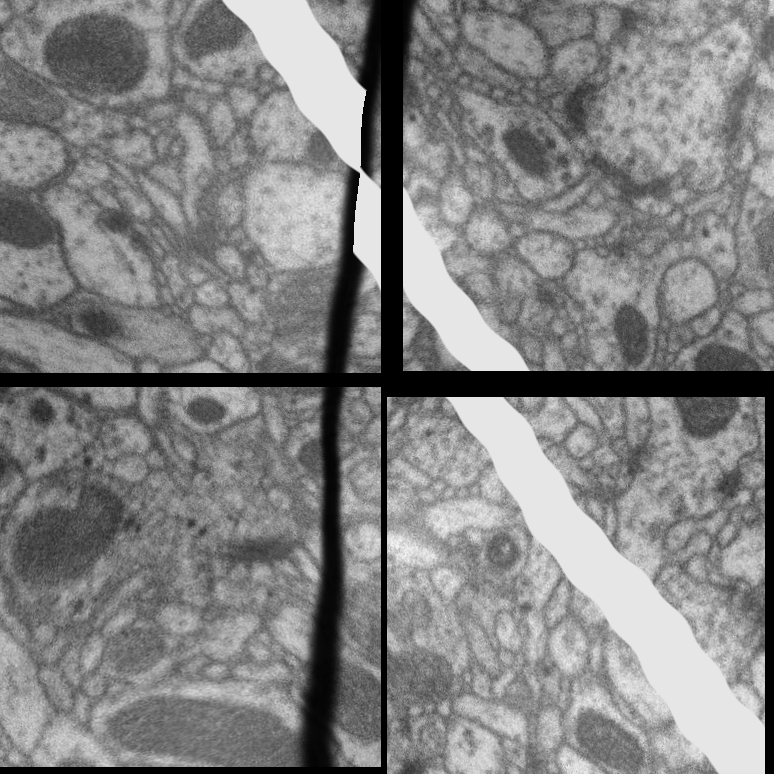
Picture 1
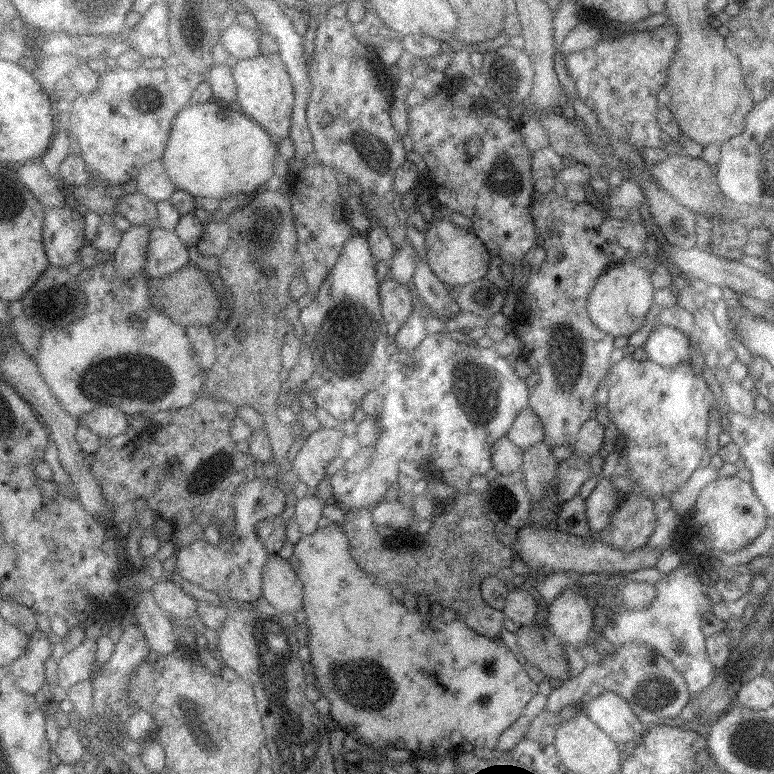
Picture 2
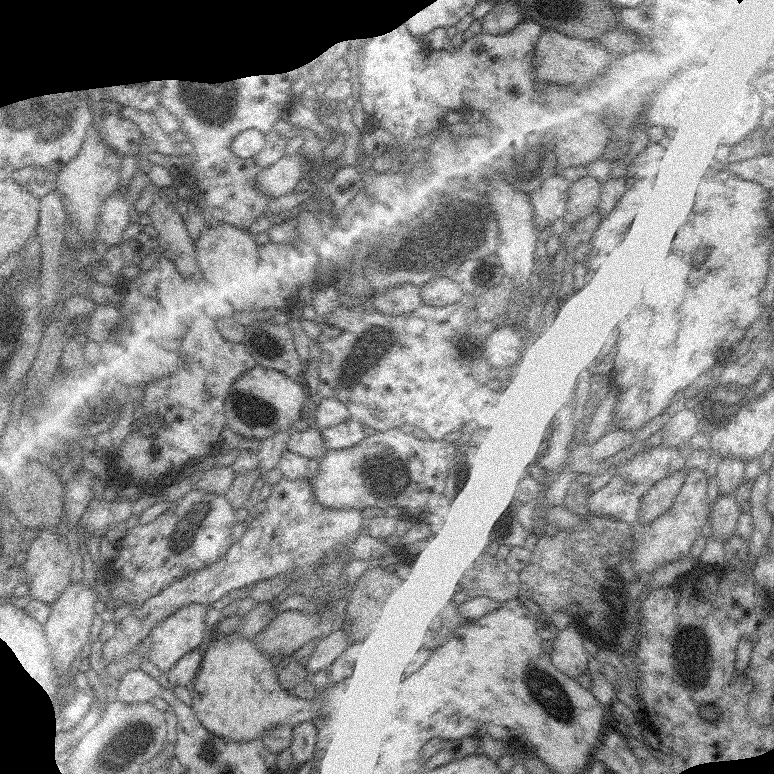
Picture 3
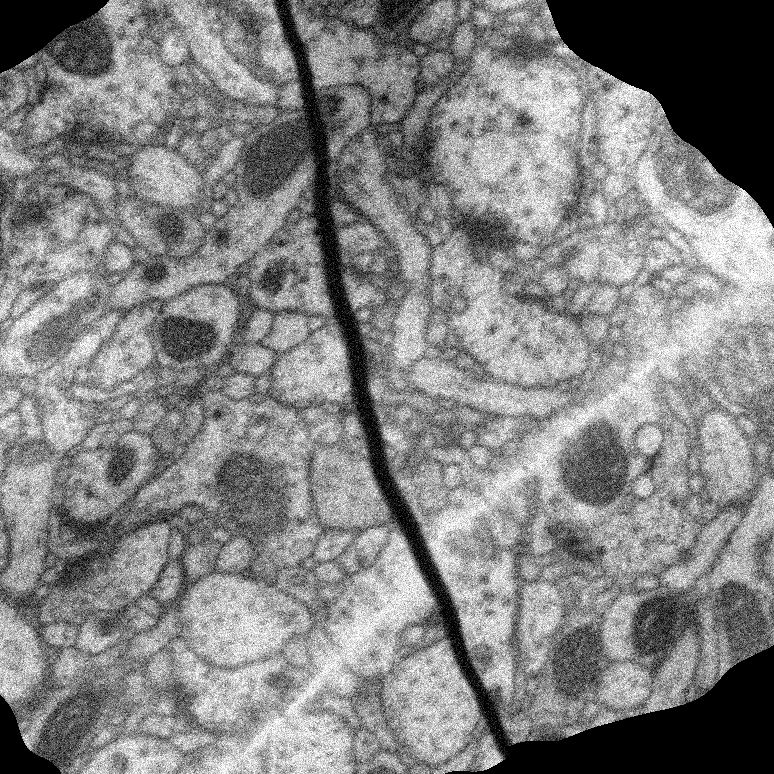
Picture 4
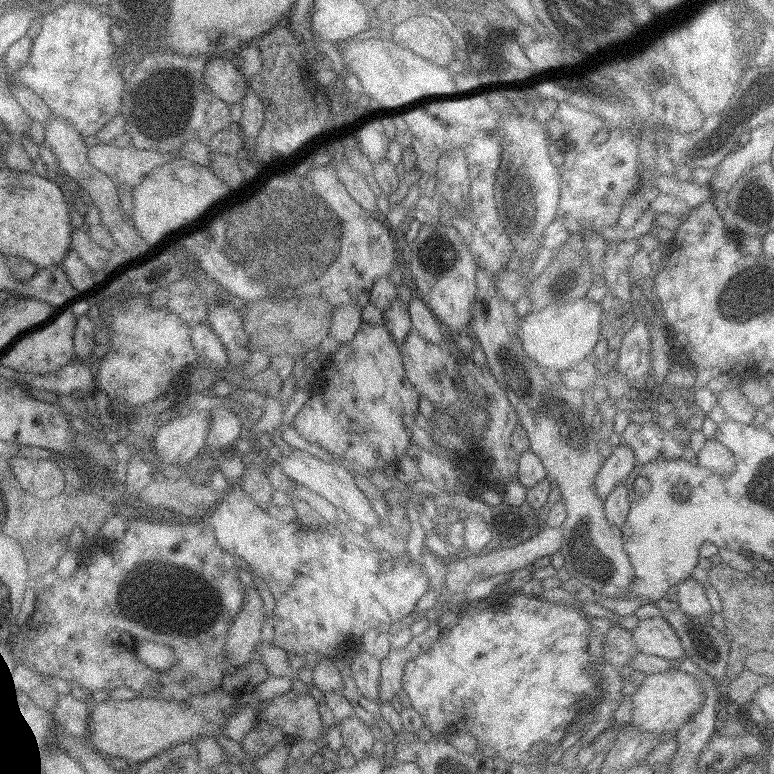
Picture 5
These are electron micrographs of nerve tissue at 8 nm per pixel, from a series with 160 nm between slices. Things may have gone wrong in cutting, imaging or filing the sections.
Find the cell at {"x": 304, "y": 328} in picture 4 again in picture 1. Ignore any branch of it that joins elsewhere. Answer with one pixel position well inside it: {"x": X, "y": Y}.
{"x": 372, "y": 332}

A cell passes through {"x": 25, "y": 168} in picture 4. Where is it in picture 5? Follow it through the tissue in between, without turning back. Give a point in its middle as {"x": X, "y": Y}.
{"x": 763, "y": 140}

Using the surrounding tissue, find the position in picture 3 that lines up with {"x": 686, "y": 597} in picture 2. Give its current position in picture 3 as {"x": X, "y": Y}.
{"x": 464, "y": 73}

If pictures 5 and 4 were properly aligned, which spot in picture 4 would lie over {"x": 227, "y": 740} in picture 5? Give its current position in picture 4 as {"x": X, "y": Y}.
{"x": 705, "y": 359}

